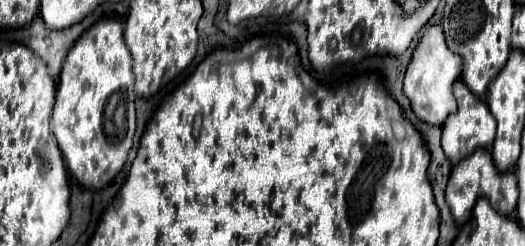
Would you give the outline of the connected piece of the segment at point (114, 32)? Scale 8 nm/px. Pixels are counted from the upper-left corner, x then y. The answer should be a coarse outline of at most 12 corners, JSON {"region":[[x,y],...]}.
{"region":[[122,23],[68,51],[52,133],[70,175],[106,187],[136,129]]}

